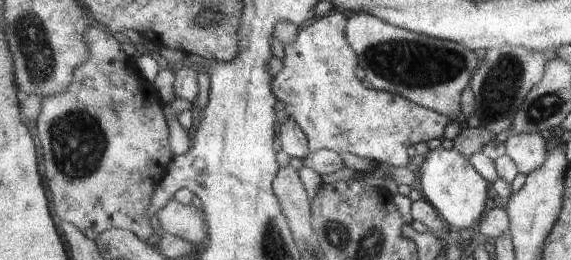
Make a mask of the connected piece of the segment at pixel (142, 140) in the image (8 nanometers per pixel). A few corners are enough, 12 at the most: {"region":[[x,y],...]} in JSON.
{"region":[[120,35],[37,119],[61,220],[155,233],[176,158]]}

